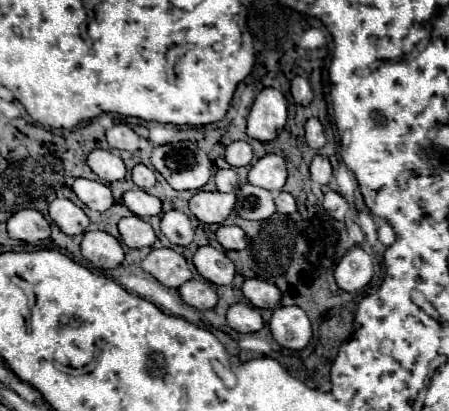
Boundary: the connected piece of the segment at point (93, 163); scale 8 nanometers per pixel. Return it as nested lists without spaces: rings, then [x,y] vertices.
[[[93,150],[87,156],[87,164],[89,168],[105,182],[113,182],[113,180],[123,180],[125,178],[125,164],[119,156],[115,156],[109,150]]]

